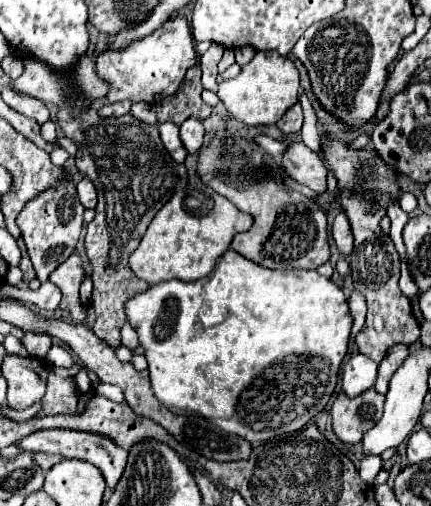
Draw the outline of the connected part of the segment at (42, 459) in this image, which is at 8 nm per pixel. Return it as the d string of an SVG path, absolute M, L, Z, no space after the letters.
M35 453L35 461L43 471L49 471L55 463L59 463L63 457L61 455L47 455L47 453Z

